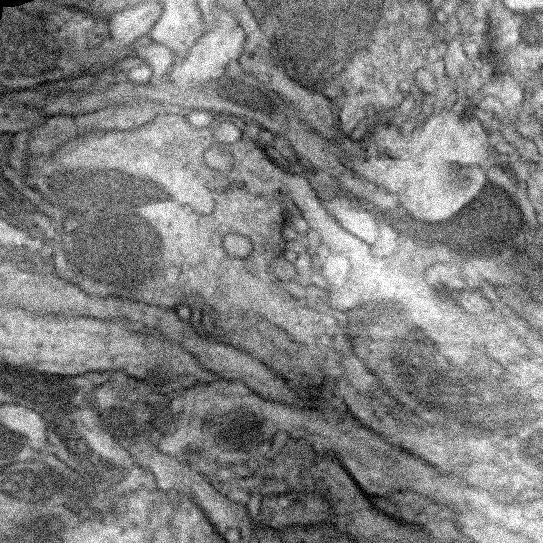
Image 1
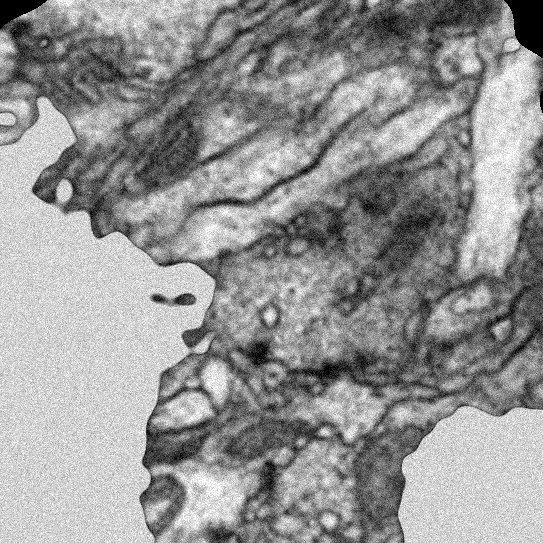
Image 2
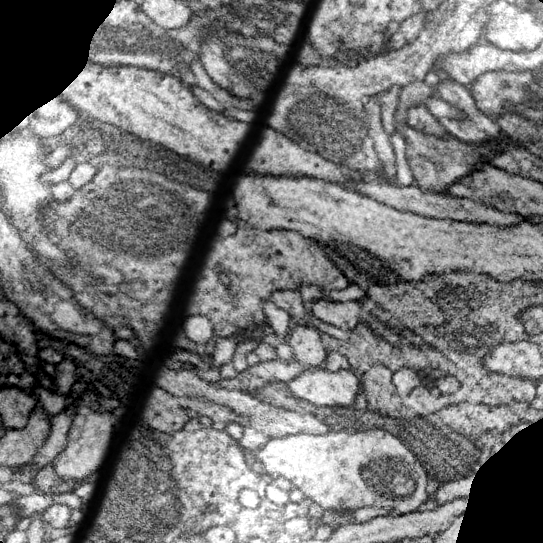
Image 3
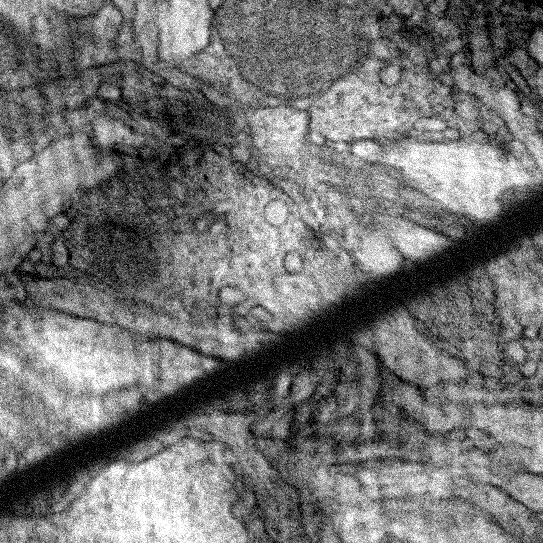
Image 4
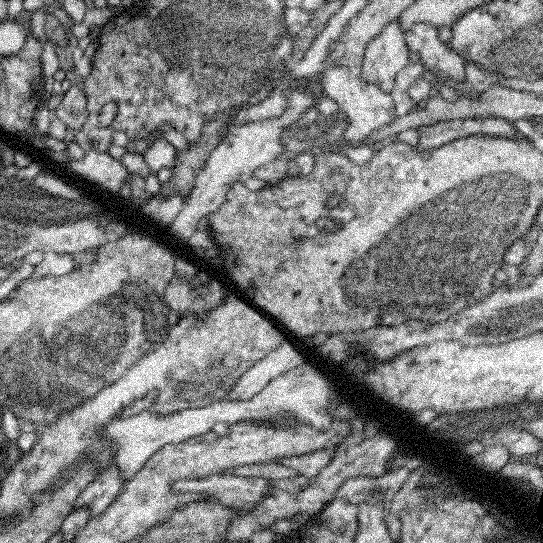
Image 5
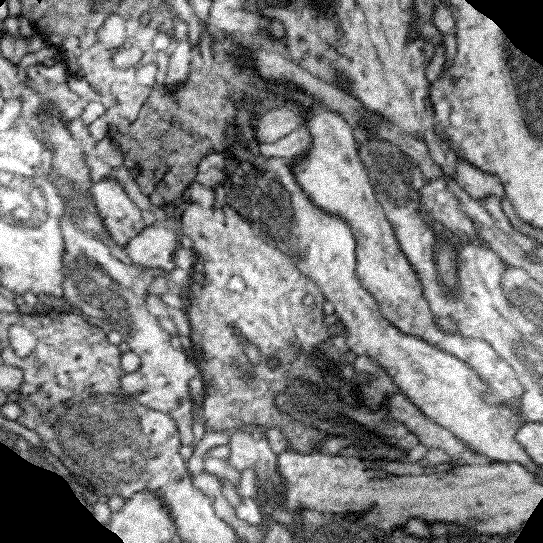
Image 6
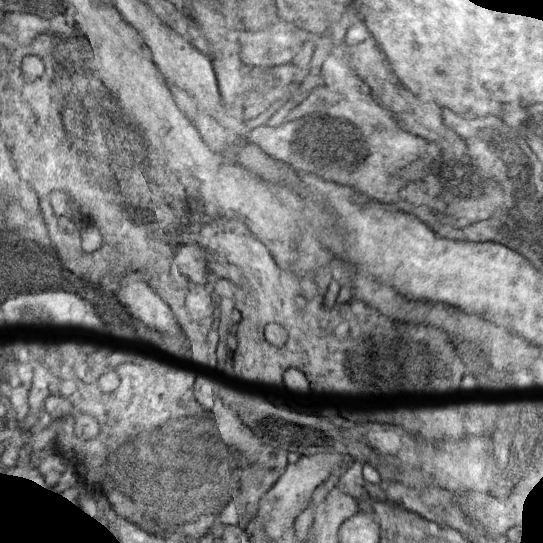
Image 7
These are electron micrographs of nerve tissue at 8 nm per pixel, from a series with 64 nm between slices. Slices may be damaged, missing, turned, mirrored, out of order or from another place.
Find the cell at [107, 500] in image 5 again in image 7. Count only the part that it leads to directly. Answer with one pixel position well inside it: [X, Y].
[168, 13]

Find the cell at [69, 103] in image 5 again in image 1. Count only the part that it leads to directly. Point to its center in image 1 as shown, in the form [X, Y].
[456, 65]

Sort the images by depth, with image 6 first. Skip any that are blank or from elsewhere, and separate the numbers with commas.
6, 2, 4, 3, 7, 1, 5

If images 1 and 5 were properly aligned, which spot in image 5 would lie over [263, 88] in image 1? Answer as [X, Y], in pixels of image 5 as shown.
[295, 118]

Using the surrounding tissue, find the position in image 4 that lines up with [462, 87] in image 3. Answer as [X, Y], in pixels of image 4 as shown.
[328, 512]

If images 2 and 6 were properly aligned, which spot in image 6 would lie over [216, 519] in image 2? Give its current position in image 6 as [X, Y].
[13, 267]

